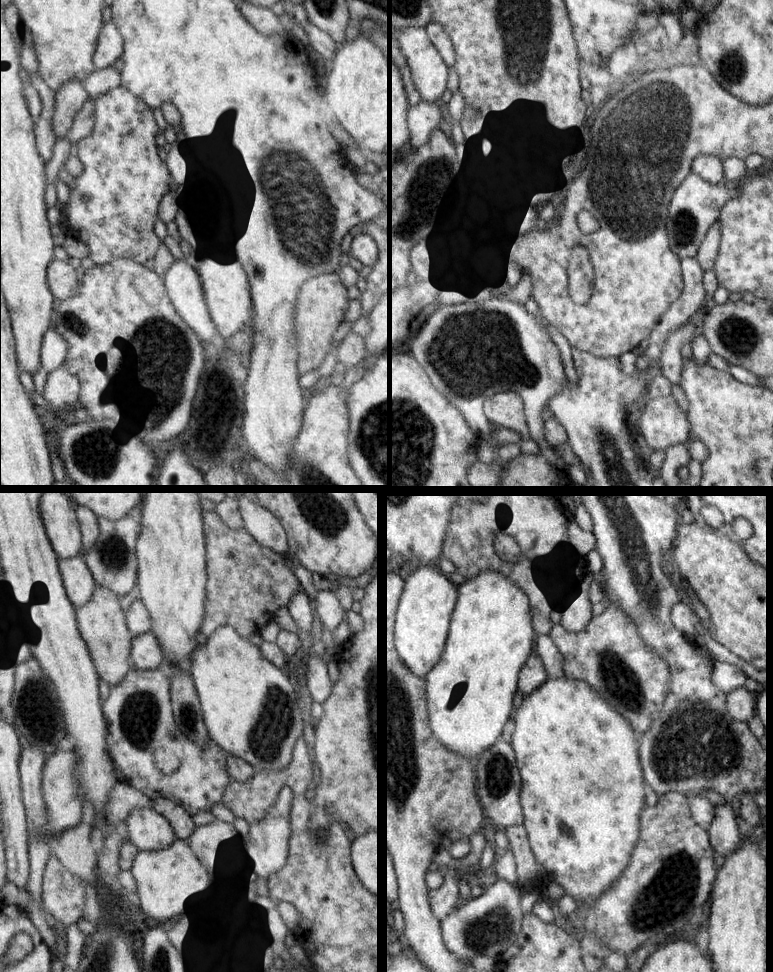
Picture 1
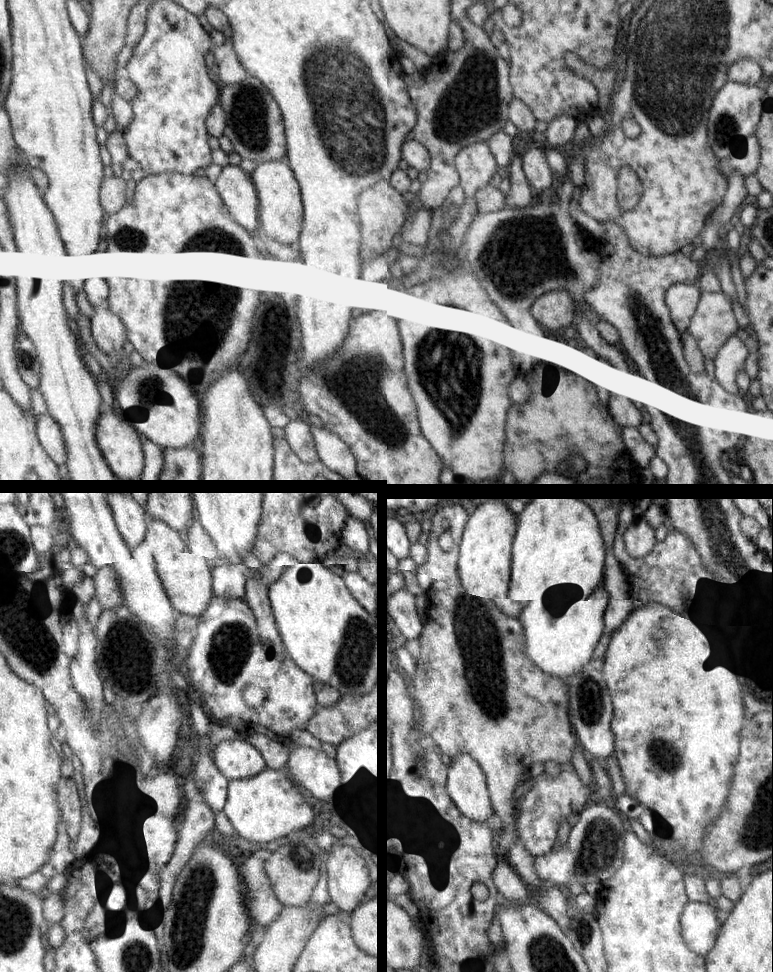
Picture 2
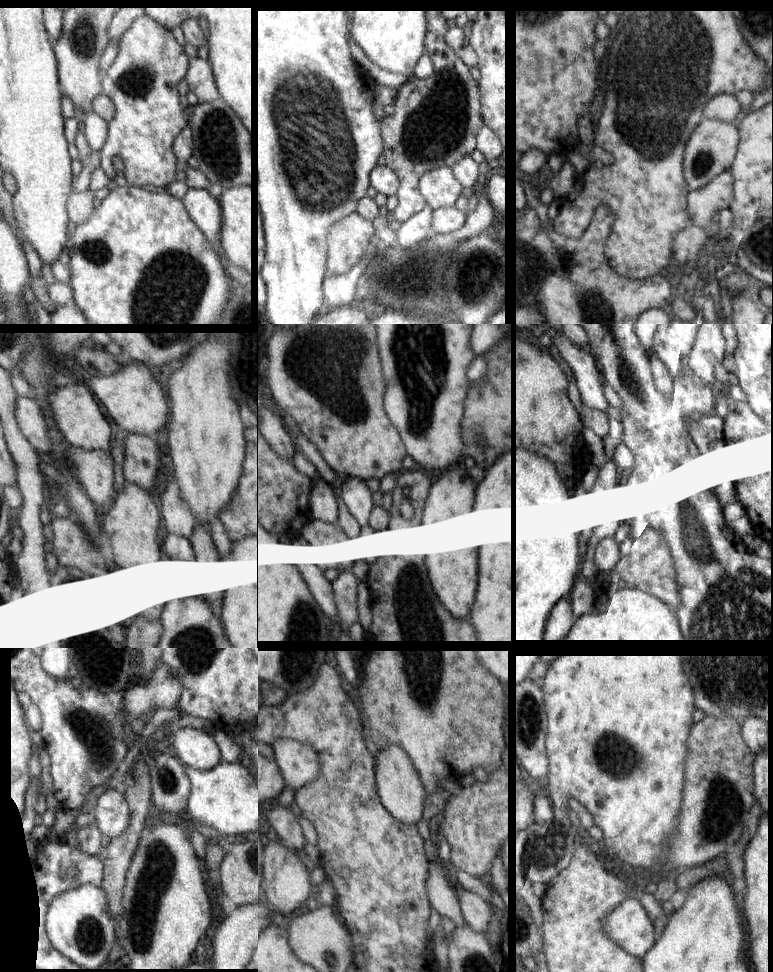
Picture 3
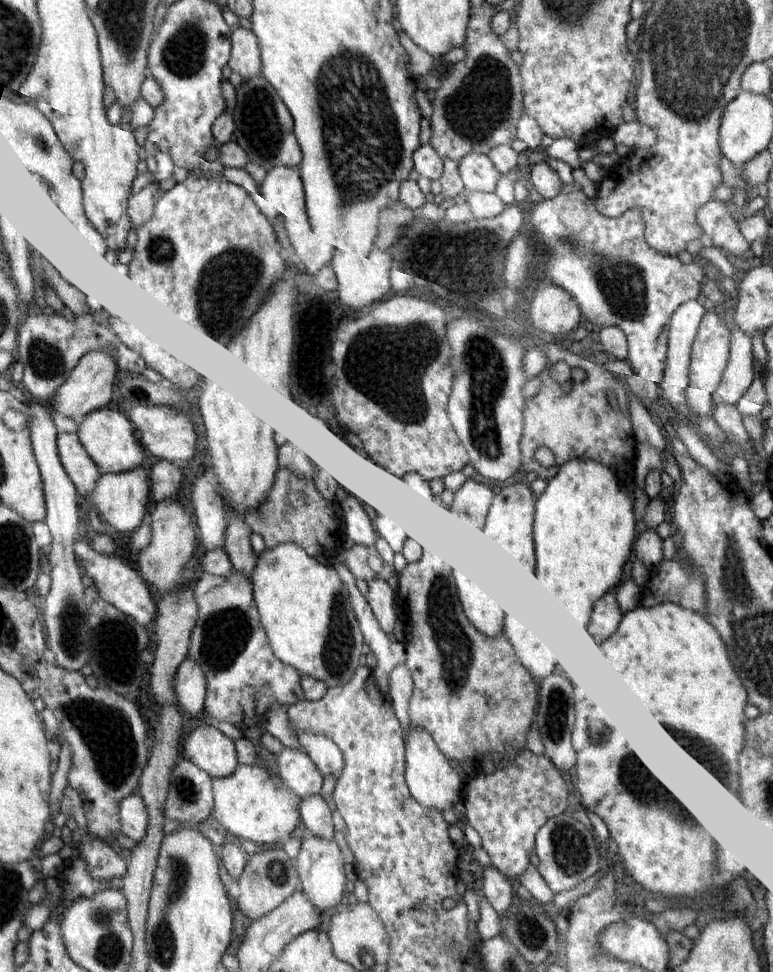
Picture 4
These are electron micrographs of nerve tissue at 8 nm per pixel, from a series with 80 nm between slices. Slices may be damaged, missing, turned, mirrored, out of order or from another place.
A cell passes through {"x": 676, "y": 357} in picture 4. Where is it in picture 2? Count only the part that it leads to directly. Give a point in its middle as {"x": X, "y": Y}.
{"x": 684, "y": 298}

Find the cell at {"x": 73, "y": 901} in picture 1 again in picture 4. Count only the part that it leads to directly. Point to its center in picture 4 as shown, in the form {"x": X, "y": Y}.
{"x": 135, "y": 819}

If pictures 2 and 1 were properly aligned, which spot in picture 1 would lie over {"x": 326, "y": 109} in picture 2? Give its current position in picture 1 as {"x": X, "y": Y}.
{"x": 277, "y": 207}

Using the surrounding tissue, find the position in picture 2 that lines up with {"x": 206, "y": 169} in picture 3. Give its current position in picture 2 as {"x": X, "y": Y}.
{"x": 236, "y": 148}

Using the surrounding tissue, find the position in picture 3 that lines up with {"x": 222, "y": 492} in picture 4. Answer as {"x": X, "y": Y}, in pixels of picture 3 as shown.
{"x": 185, "y": 473}

